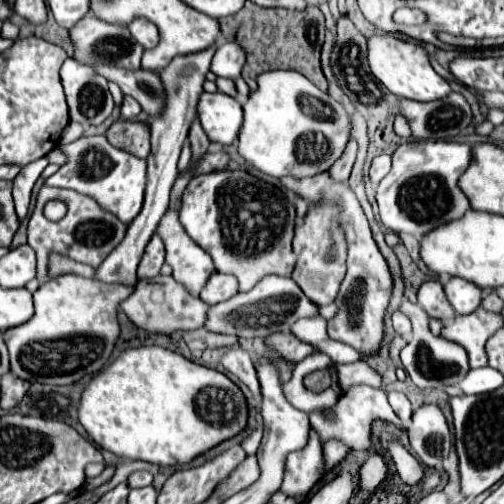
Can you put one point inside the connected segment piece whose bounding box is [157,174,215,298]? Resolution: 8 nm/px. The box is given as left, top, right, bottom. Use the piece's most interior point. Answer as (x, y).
(192, 266)

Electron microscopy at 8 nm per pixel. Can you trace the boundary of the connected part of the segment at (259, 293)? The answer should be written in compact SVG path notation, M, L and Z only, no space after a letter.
M267 276L253 290L239 292L233 298L209 306L203 328L217 334L233 334L239 338L263 338L279 330L289 330L291 324L305 316L315 316L317 306L301 292L293 278Z

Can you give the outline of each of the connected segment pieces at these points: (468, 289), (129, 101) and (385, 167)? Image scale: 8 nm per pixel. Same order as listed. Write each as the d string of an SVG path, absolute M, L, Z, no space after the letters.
M449 278L445 294L457 314L471 314L481 306L483 290L465 278Z
M125 96L123 106L121 106L121 116L123 116L125 120L135 120L135 118L139 116L139 112L141 112L139 102L137 102L133 96Z
M383 154L383 156L373 158L373 162L371 162L371 170L369 170L369 178L371 178L371 182L377 186L377 184L381 182L381 178L383 178L389 170L391 170L391 156Z

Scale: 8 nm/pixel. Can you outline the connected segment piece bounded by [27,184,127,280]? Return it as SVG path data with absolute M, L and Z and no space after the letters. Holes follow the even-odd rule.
M43 184L37 194L37 202L35 202L33 214L29 218L29 226L27 226L27 244L37 252L37 278L39 280L49 278L49 254L51 252L57 252L75 262L83 262L83 264L97 268L109 256L109 252L123 240L125 230L127 230L127 226L119 218L115 218L115 214L109 214L103 208L99 208L99 204L93 198L79 194L75 190L51 188L51 186ZM53 198L63 200L69 208L67 216L61 222L51 222L43 216L45 202L49 202Z

